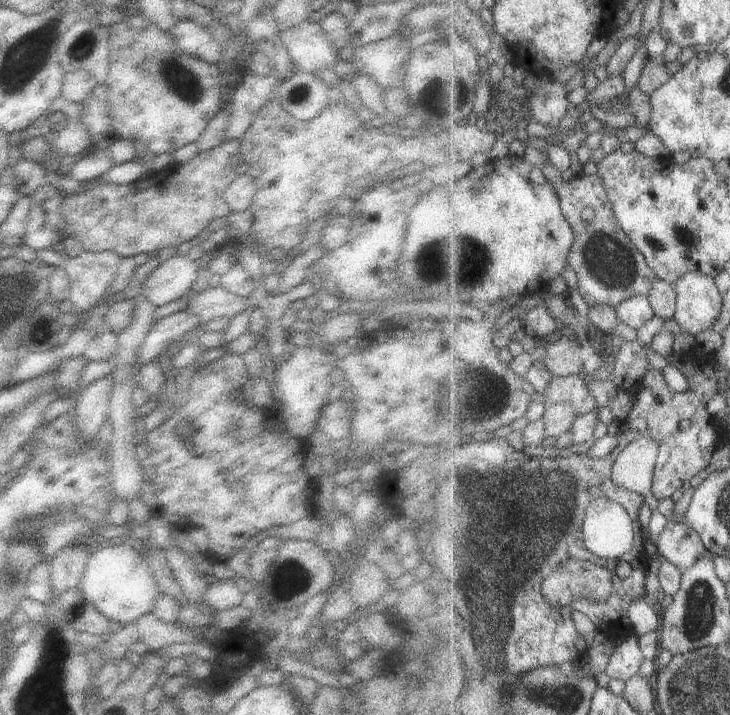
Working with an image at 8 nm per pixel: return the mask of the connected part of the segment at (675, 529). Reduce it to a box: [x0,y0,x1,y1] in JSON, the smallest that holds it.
[655,518,706,572]

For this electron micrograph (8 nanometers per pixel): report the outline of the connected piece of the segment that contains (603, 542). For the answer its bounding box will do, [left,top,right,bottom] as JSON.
[583,497,635,561]

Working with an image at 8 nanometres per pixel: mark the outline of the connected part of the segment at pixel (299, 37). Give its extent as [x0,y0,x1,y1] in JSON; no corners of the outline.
[278,20,341,74]

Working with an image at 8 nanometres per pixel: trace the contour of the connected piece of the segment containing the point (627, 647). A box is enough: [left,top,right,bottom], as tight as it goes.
[606,634,645,682]

